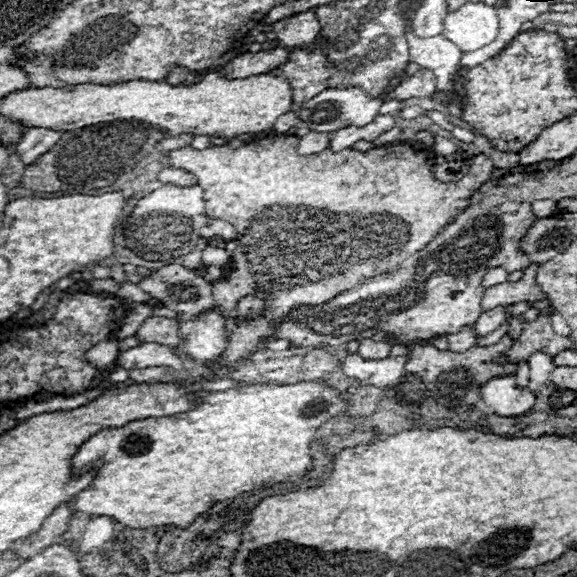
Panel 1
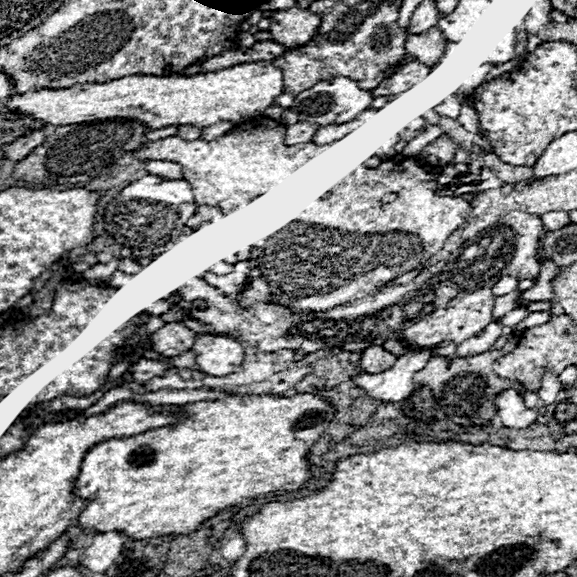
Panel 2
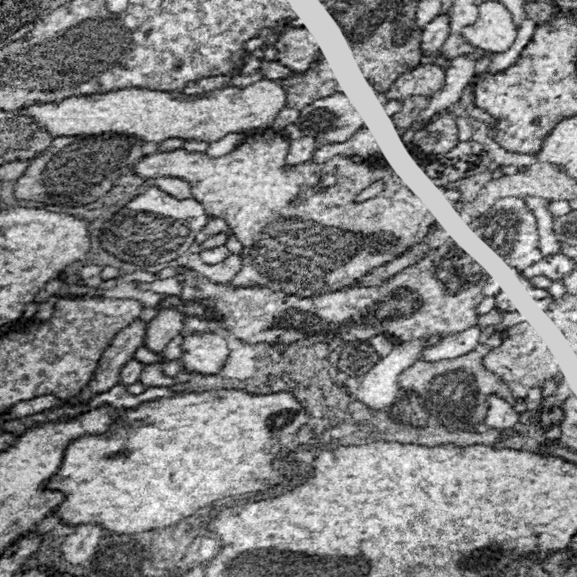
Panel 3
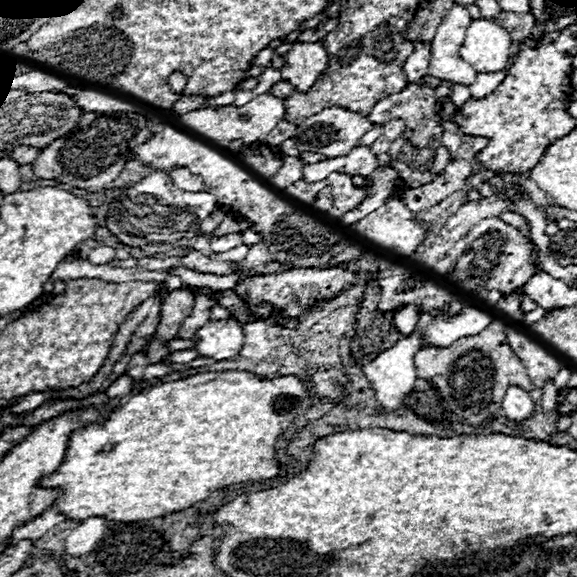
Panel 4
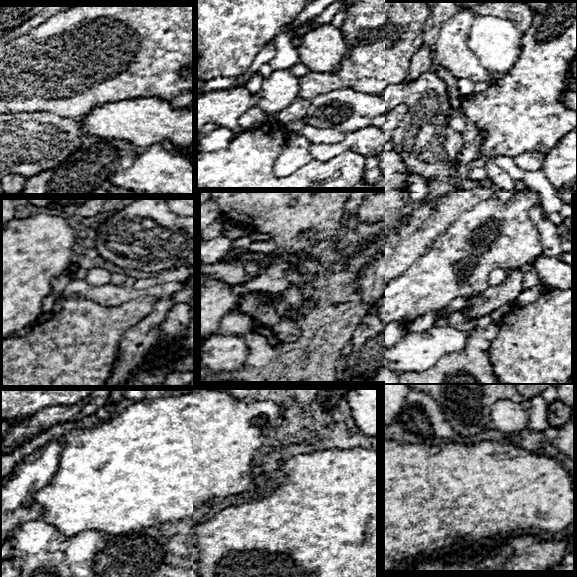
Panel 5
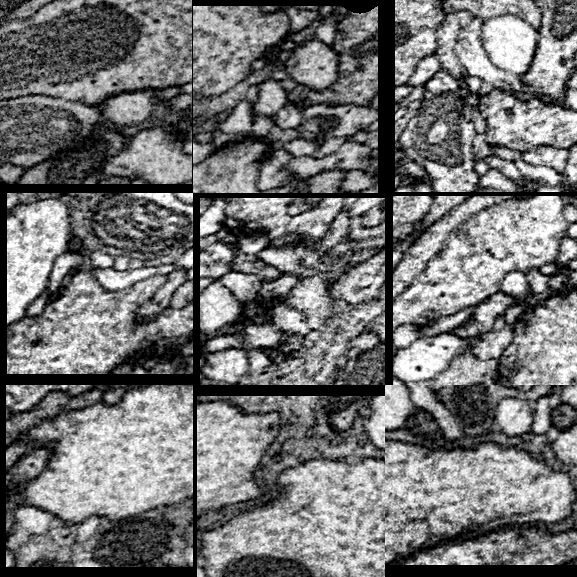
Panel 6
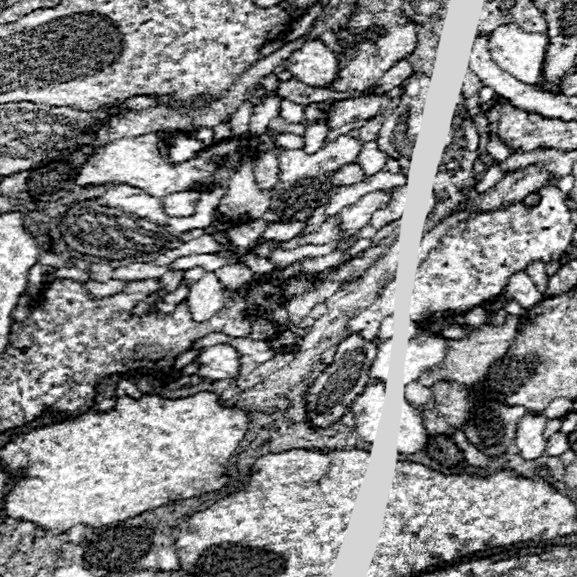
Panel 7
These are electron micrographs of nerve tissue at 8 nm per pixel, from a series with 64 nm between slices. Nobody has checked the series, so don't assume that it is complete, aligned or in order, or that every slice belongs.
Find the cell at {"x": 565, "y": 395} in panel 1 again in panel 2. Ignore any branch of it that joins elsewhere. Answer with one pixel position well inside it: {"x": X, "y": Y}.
{"x": 566, "y": 412}

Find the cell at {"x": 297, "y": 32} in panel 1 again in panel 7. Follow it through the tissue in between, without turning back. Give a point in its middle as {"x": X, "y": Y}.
{"x": 316, "y": 66}

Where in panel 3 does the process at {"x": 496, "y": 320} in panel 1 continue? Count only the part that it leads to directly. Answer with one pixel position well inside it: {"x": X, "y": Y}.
{"x": 460, "y": 344}

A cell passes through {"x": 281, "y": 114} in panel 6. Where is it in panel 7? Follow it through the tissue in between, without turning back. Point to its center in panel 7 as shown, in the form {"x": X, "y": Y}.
{"x": 292, "y": 113}

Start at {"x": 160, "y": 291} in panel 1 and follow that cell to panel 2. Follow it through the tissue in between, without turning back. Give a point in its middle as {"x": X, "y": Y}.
{"x": 453, "y": 300}

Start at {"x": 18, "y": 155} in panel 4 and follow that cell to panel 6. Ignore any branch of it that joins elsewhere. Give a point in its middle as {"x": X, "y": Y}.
{"x": 9, "y": 174}

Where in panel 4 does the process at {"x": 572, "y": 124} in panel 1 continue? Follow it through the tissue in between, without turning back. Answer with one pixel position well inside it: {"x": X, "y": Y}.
{"x": 566, "y": 172}

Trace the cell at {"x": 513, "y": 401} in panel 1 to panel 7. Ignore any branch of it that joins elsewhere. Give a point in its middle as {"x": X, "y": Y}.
{"x": 531, "y": 446}

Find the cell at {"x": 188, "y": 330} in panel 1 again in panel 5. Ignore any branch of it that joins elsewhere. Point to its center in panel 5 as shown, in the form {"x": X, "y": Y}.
{"x": 219, "y": 353}

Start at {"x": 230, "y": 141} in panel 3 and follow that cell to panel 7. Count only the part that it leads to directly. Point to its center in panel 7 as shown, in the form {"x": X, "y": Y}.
{"x": 184, "y": 146}

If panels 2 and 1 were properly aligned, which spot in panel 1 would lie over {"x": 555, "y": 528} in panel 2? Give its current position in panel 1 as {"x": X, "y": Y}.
{"x": 545, "y": 517}

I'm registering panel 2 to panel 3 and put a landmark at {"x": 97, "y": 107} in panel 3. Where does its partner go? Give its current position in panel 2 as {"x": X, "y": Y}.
{"x": 101, "y": 97}

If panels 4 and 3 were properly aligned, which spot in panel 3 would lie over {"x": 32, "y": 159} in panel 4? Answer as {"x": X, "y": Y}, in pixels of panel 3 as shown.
{"x": 15, "y": 183}

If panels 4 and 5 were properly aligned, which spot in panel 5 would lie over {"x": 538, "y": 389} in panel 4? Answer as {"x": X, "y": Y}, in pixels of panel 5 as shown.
{"x": 526, "y": 397}

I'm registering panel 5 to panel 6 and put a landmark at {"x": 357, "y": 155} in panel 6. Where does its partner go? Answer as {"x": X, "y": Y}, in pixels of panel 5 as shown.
{"x": 369, "y": 144}

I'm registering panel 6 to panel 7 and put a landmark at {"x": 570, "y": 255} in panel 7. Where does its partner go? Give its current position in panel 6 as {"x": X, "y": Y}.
{"x": 566, "y": 255}

